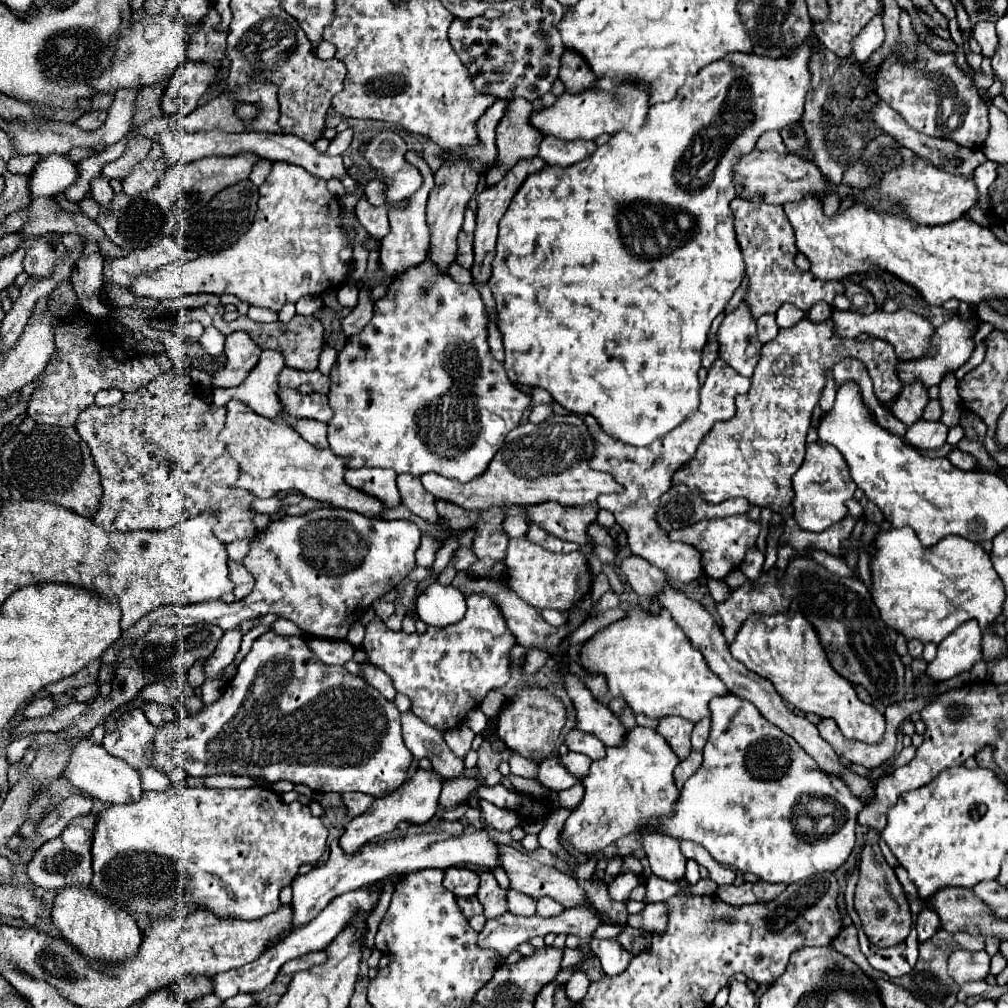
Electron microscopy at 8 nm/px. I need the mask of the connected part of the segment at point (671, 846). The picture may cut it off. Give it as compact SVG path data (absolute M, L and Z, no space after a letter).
M646 827L640 833L642 849L648 855L652 873L666 879L666 881L678 881L684 877L684 867L686 867L686 857L682 855L678 841L662 831Z

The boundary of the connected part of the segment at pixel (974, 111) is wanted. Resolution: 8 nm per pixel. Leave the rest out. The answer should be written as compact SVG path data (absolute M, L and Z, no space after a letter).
M900 39L896 41L896 45L890 49L888 57L878 65L878 67L864 67L864 63L860 63L860 69L868 75L872 91L886 101L894 111L898 111L904 121L918 133L930 135L930 137L940 137L940 139L950 139L956 141L962 147L982 147L984 139L988 137L988 129L990 129L990 121L988 121L988 107L984 103L984 99L980 97L978 89L974 87L972 77L968 77L964 73L964 69L960 69L956 65L956 55L954 53L942 53L942 51L934 51L924 39L916 39L914 45L916 51L916 61L912 63L904 63L900 61Z

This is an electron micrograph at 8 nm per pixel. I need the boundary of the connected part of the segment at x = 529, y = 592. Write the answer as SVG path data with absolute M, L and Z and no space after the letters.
M526 537L510 539L506 551L506 569L508 569L508 583L510 587L536 609L570 609L574 601L582 599L590 591L592 573L588 569L586 559L582 553L552 553L544 547L530 543Z

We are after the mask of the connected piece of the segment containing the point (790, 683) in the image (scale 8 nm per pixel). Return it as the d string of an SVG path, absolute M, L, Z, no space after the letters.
M792 601L786 613L752 613L738 629L738 635L730 645L730 653L750 671L772 681L784 701L792 703L804 713L832 717L844 737L864 743L882 741L886 729L884 715L874 705L862 703L854 691L854 685L832 669L818 633L808 623L804 613L800 613L798 601Z

